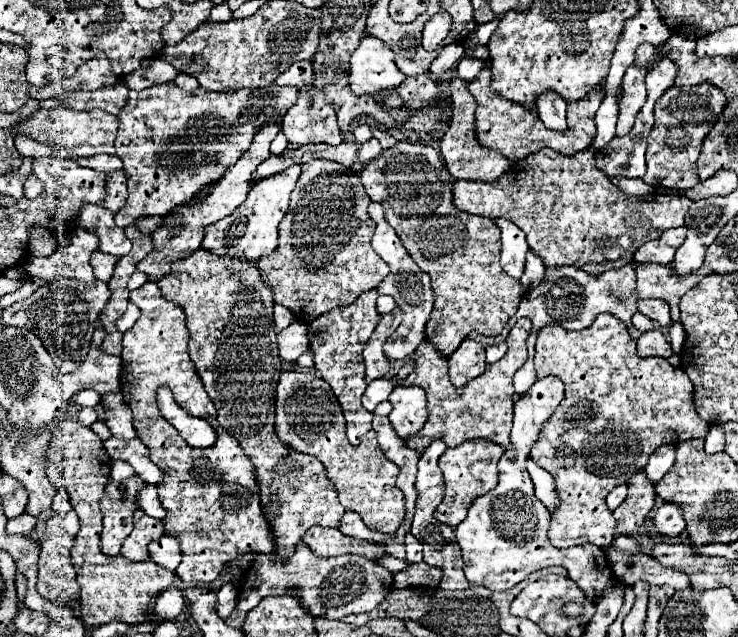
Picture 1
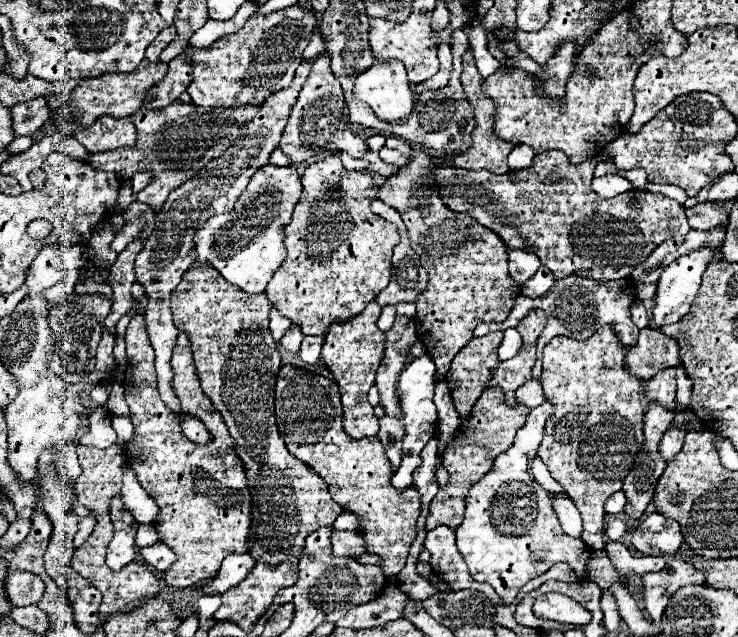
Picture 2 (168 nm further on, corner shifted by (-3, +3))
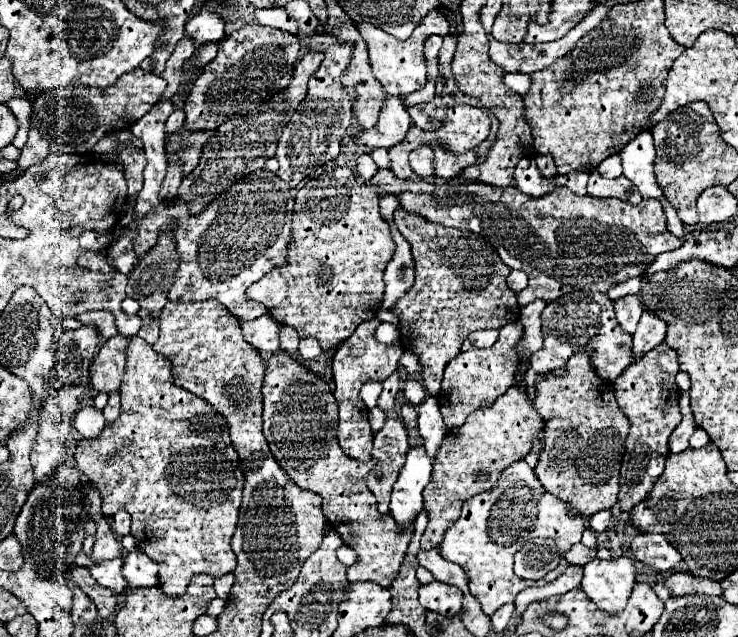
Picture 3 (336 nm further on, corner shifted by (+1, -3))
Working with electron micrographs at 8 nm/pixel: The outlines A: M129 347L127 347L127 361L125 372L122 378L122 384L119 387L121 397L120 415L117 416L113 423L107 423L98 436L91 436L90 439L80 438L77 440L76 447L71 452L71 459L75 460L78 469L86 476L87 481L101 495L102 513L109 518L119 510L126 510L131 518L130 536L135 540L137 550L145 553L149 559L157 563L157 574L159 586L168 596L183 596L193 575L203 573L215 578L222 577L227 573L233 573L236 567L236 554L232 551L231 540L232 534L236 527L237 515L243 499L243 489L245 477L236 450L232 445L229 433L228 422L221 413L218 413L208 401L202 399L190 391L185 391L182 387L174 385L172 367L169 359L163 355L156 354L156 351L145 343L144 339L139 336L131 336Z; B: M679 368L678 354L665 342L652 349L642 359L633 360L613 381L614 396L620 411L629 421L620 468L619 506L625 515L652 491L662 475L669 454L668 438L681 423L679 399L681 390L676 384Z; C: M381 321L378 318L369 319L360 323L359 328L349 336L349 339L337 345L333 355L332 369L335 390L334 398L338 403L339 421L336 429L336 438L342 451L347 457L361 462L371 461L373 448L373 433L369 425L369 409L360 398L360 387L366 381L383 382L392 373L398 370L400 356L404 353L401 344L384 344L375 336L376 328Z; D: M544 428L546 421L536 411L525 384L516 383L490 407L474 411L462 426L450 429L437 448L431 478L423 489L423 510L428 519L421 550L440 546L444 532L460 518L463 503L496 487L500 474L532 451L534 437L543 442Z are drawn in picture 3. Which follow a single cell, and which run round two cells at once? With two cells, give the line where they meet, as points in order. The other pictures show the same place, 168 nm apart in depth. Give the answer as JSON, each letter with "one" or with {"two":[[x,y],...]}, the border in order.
{"A":"one","B":"one","C":"one","D":"one"}

